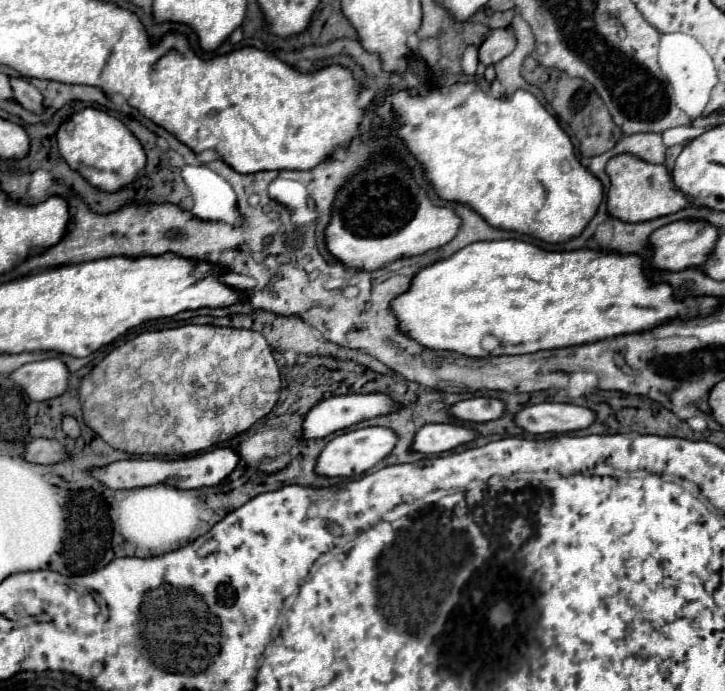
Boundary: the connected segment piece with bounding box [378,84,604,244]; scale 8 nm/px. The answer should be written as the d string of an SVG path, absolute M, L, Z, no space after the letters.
M454 84L446 94L440 88L418 96L398 92L386 98L378 114L384 120L390 120L392 114L400 114L404 126L398 134L408 144L408 150L422 162L436 194L442 200L472 206L490 226L516 230L548 244L564 244L584 232L604 198L602 182L574 156L568 134L536 96L526 90L518 90L512 98L500 100L484 94L476 84Z

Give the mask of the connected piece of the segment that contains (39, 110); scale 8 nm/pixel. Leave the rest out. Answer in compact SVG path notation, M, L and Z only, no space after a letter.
M10 78L10 82L12 82L14 98L20 106L24 106L26 110L34 114L44 114L46 104L44 104L44 96L40 94L40 90L36 90L32 84L28 84L22 78Z

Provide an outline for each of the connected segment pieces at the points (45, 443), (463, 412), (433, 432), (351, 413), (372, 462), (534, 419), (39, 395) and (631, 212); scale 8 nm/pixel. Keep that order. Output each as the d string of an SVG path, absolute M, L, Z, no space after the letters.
M34 440L26 446L26 460L28 462L36 462L36 464L54 464L58 460L62 460L66 454L62 452L62 444L56 440Z
M468 398L452 404L448 414L462 422L488 422L504 414L504 402L496 398Z
M426 424L422 426L412 442L412 450L420 454L440 454L460 444L474 440L476 434L456 424Z
M348 394L318 402L304 420L304 438L324 438L362 420L396 410L386 394Z
M382 426L358 428L358 430L344 432L344 434L336 436L334 440L330 440L324 446L324 450L318 456L314 472L318 476L326 476L326 478L354 478L354 476L360 476L366 470L370 470L372 466L376 466L394 448L394 444L396 444L396 434L392 434L392 430L382 428Z
M542 402L526 406L514 414L514 424L528 434L572 432L588 428L594 422L594 412L576 404Z
M48 358L16 368L10 374L10 380L24 388L32 400L50 400L66 390L68 374L70 372L58 358Z
M620 154L608 162L606 172L610 176L608 212L622 222L646 222L666 214L674 214L691 205L687 196L680 190L674 190L672 178L662 164L648 164L636 156Z

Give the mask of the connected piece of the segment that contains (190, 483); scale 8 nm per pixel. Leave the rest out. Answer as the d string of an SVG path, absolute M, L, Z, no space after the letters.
M216 448L212 452L204 452L198 456L190 458L178 458L178 460L120 460L112 462L102 468L94 468L92 476L104 484L106 488L112 490L128 490L128 488L144 488L144 486L154 486L154 484L168 484L174 488L190 490L190 488L202 488L202 486L216 486L220 480L224 480L238 464L238 454L230 448Z

